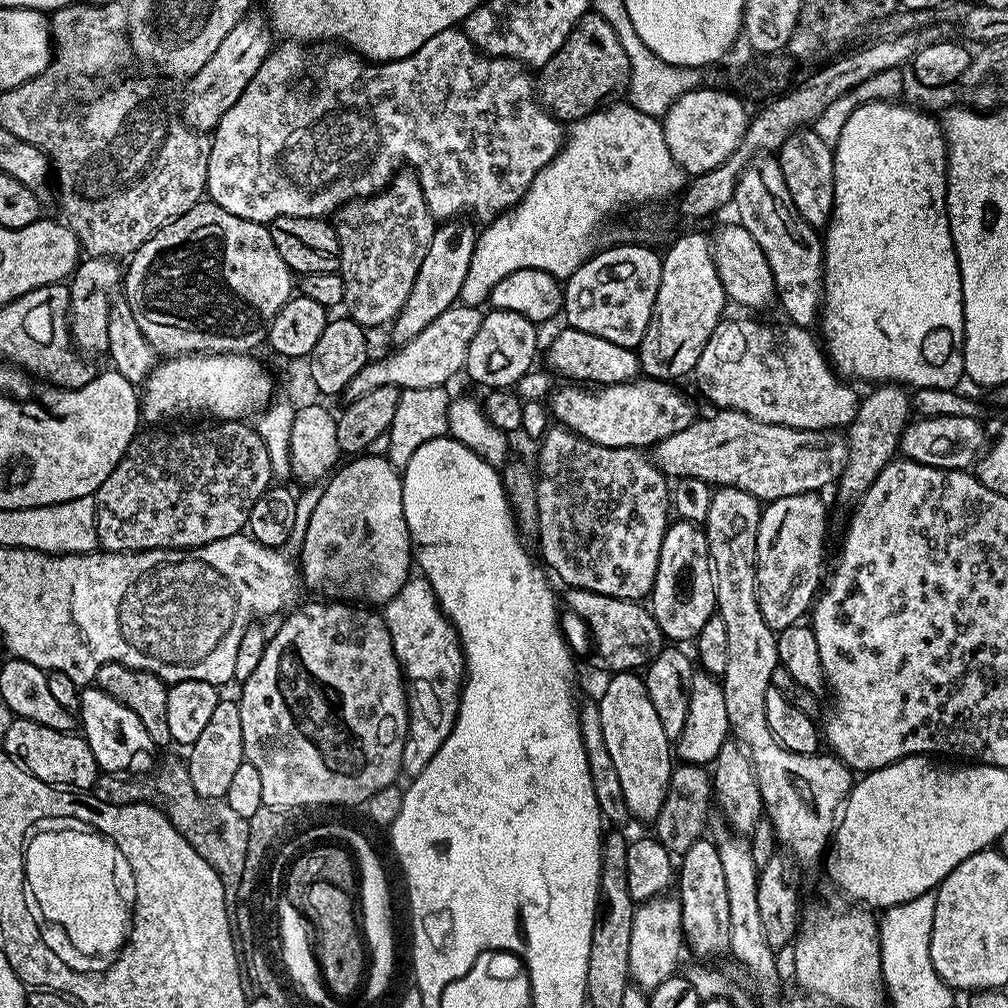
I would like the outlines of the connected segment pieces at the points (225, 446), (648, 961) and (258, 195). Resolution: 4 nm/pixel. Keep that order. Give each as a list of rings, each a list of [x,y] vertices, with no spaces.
[[[221,420],[213,425],[213,428],[196,428],[193,432],[137,431],[130,446],[126,446],[118,466],[114,466],[114,470],[106,478],[106,482],[102,482],[102,486],[94,493],[96,497],[96,539],[103,551],[144,552],[147,548],[197,548],[198,546],[206,546],[218,538],[239,536],[247,529],[250,510],[254,510],[254,502],[258,502],[258,498],[262,498],[262,494],[274,480],[270,466],[270,454],[266,450],[266,442],[262,442],[262,438],[251,423]]]
[[[665,894],[643,901],[636,909],[634,926],[630,930],[631,983],[645,990],[662,986],[666,978],[677,975],[683,952],[686,952],[686,941],[682,931],[679,899],[675,895]]]
[[[459,27],[442,30],[442,34],[434,34],[430,42],[426,42],[414,54],[401,60],[385,60],[373,62],[356,55],[351,50],[336,52],[332,57],[319,56],[311,52],[311,47],[300,42],[284,42],[281,46],[273,47],[268,57],[262,62],[258,74],[248,84],[242,98],[238,100],[220,120],[211,137],[212,149],[208,159],[208,187],[206,196],[211,203],[222,206],[230,214],[238,218],[253,220],[259,224],[268,224],[279,216],[297,216],[310,218],[319,216],[328,218],[349,200],[374,196],[383,192],[392,183],[393,176],[397,175],[400,163],[415,171],[420,178],[420,185],[424,196],[428,199],[430,214],[437,221],[447,222],[464,214],[464,211],[473,212],[483,222],[491,222],[502,212],[516,207],[517,202],[526,194],[530,182],[551,162],[566,139],[566,128],[544,107],[537,85],[527,67],[515,58],[502,56],[486,56]]]

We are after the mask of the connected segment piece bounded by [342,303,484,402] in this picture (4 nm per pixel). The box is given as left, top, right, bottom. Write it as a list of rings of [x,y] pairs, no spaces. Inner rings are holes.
[[[457,303],[447,308],[410,342],[399,345],[392,356],[382,360],[373,359],[365,364],[362,370],[358,370],[358,374],[354,374],[354,378],[344,389],[343,399],[346,398],[345,401],[351,402],[362,398],[362,394],[370,394],[386,385],[394,385],[400,389],[447,385],[448,380],[465,369],[470,342],[474,340],[474,335],[478,334],[478,326],[482,326],[483,321],[484,312],[480,308],[471,308],[469,304]]]

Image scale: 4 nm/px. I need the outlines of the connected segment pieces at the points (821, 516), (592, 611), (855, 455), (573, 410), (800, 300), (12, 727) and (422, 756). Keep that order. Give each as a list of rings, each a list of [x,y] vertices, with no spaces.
[[[803,492],[763,505],[756,543],[756,597],[758,610],[762,610],[766,626],[770,626],[775,633],[799,625],[809,615],[821,591],[820,567],[824,564],[824,531],[828,528],[828,508],[822,497],[823,495],[814,492]]]
[[[571,588],[565,591],[569,608],[588,626],[598,645],[598,652],[590,658],[592,667],[615,674],[643,667],[662,651],[666,638],[661,634],[651,609],[633,600],[610,598],[609,595],[594,594],[593,591]]]
[[[876,384],[869,396],[860,402],[858,414],[846,429],[848,457],[838,481],[840,496],[844,500],[859,501],[866,494],[868,487],[878,478],[878,474],[892,463],[898,452],[898,443],[905,424],[909,423],[908,396],[899,384]]]
[[[637,378],[628,380],[625,384],[605,384],[595,390],[589,390],[584,386],[564,387],[568,388],[557,387],[551,393],[551,419],[559,427],[568,428],[576,435],[581,436],[583,440],[589,440],[598,446],[648,450],[655,446],[659,440],[668,438],[670,434],[678,434],[678,430],[686,430],[686,426],[690,426],[698,419],[698,412],[696,412],[695,406],[692,405],[691,398],[686,393],[679,392],[676,389],[677,385],[667,380]]]
[[[761,154],[752,157],[740,171],[736,183],[734,209],[738,223],[750,230],[754,242],[762,246],[770,274],[774,274],[776,300],[784,307],[789,321],[800,328],[811,329],[822,312],[824,291],[824,246],[819,231],[813,230],[792,207],[786,178],[782,178],[780,161],[775,155]]]
[[[12,718],[9,721],[8,729],[4,732],[2,750],[11,760],[47,784],[69,790],[91,790],[102,769],[94,758],[94,750],[90,750],[83,735],[50,730],[50,726],[42,726],[33,720]]]
[[[409,578],[402,590],[398,590],[398,594],[394,594],[394,598],[390,598],[390,602],[383,605],[382,615],[392,639],[394,654],[400,659],[404,679],[410,685],[408,741],[402,750],[402,772],[405,777],[411,778],[422,774],[430,758],[438,754],[442,742],[446,742],[446,738],[452,733],[460,709],[460,693],[466,679],[466,661],[460,637],[448,617],[444,615],[444,611],[440,609],[440,601],[436,599],[434,590],[428,585],[427,580]]]

